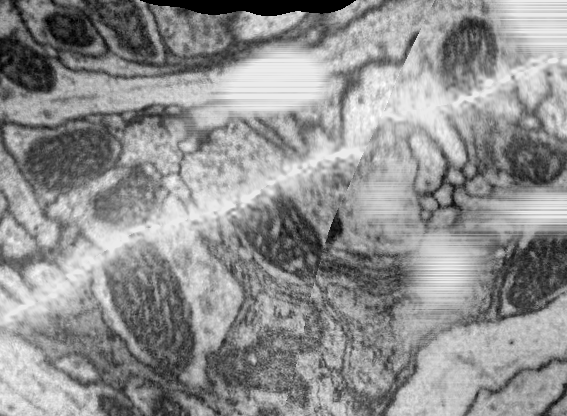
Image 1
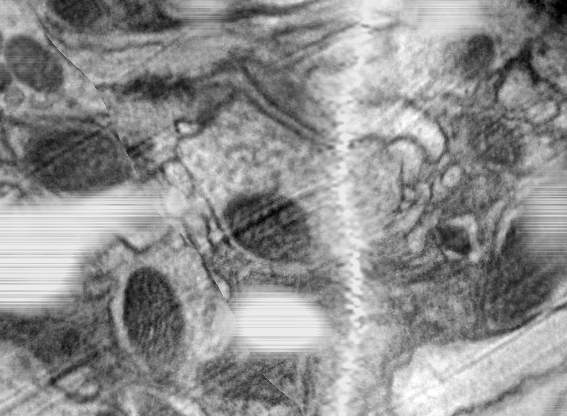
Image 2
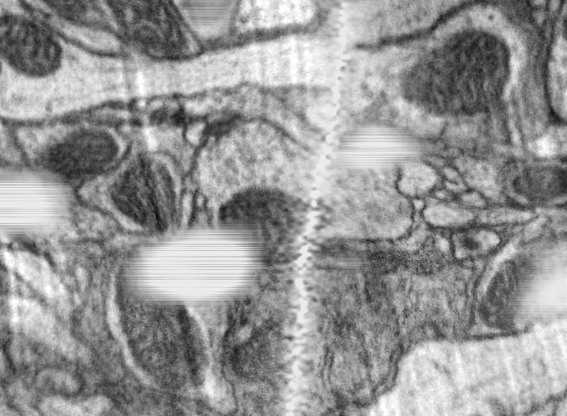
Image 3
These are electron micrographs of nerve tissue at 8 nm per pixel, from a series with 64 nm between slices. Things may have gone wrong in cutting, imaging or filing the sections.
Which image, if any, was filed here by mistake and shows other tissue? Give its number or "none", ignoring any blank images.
none

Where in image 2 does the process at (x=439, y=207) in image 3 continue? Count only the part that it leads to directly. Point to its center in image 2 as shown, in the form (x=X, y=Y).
(x=406, y=220)

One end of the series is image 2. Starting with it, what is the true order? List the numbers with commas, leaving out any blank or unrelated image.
2, 1, 3

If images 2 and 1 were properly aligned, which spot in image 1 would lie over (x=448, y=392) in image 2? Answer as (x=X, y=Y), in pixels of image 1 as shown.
(x=471, y=373)

